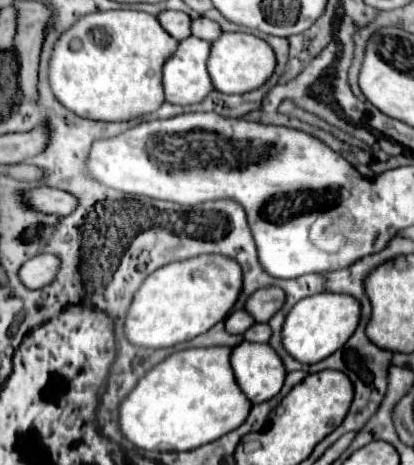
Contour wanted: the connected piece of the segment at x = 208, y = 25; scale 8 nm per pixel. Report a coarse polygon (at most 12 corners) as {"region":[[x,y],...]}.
{"region":[[193,18],[191,34],[211,42],[221,32],[209,18]]}

